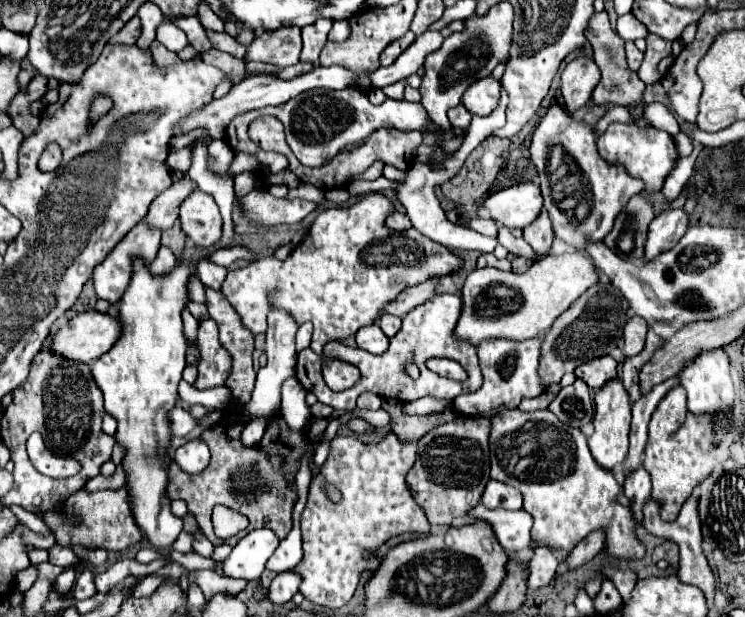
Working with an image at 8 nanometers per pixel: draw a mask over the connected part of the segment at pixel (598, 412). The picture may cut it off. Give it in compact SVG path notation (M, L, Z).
M619 380L607 382L595 396L595 416L593 416L595 432L587 438L589 440L589 450L595 458L595 462L603 470L613 470L617 464L621 464L625 460L627 448L629 448L629 424L631 424L629 396L625 394Z

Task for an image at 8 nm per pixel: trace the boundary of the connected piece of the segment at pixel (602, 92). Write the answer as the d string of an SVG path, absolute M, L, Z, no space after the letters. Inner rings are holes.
M599 12L593 14L589 20L589 26L585 30L585 38L593 48L593 60L601 70L601 82L597 84L597 88L593 90L593 102L603 106L603 104L619 104L625 106L631 114L631 122L641 126L641 128L649 128L649 120L643 116L643 108L645 108L645 100L643 100L643 92L645 92L645 84L639 80L637 72L629 70L627 66L627 58L625 58L625 40L611 28L609 16L607 12Z

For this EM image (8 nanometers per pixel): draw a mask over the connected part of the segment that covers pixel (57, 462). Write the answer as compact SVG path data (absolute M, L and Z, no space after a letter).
M31 434L29 436L29 440L27 440L27 454L29 454L29 460L33 462L33 466L41 474L51 476L51 478L69 478L69 476L75 476L81 470L81 464L77 460L53 456L45 448L41 434Z

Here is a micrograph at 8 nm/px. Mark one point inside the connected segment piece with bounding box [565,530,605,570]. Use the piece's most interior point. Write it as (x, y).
(588, 548)

